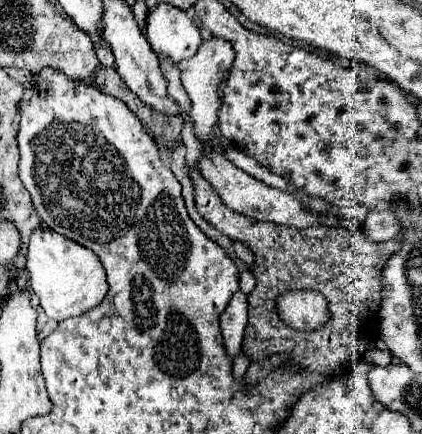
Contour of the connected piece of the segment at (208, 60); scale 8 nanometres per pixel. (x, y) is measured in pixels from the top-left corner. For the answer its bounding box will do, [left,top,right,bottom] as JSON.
[178,36,234,148]

